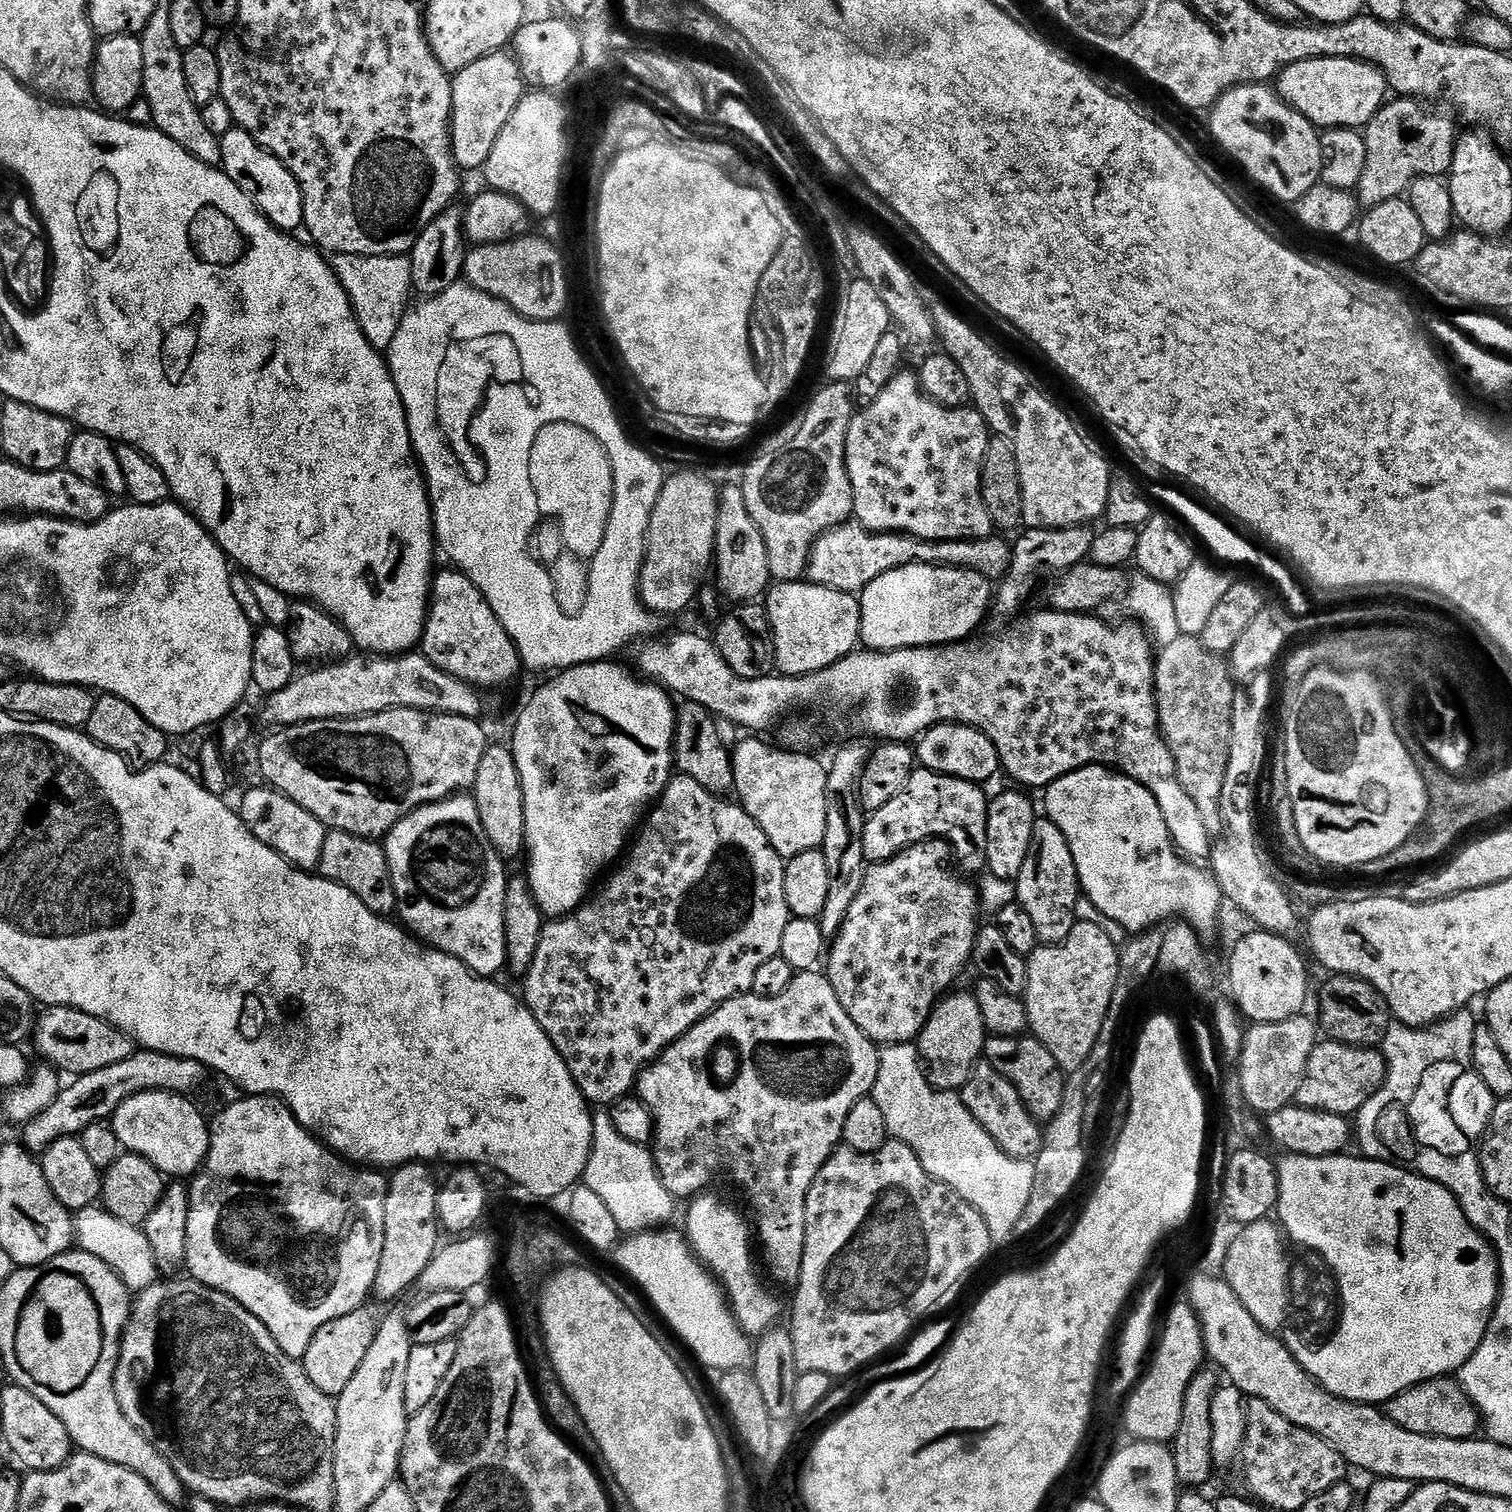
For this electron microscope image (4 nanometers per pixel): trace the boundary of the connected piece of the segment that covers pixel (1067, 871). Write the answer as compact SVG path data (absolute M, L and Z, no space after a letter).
M1047 818L1037 819L1032 842L1034 859L1015 885L1018 903L1030 914L1038 940L1044 944L1059 944L1068 940L1070 930L1078 924L1075 904L1082 897L1082 889L1074 866L1074 854L1070 854L1066 834Z

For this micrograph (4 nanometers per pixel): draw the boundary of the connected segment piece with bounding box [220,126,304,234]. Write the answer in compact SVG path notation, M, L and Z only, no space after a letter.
M235 126L220 137L220 149L220 164L226 169L228 177L249 196L254 206L258 206L261 214L281 232L299 233L304 228L304 195L288 167L267 152L250 133Z

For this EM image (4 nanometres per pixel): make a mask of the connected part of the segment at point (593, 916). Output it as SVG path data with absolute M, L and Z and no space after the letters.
M676 774L660 793L658 803L639 825L626 855L611 869L612 877L597 890L596 897L593 900L585 899L575 911L549 919L543 925L537 952L523 977L525 980L522 1000L528 1005L538 1026L542 1026L558 1054L562 1054L578 1090L589 1105L611 1106L616 1100L627 1097L635 1089L636 1078L641 1069L649 1067L679 1036L684 1036L699 1020L705 1020L718 1006L733 1000L735 996L752 992L754 974L758 972L758 966L780 955L782 930L786 930L790 919L784 881L785 863L785 857L780 856L774 846L770 846L770 838L762 834L762 826L758 826L758 822L754 822L754 818L746 814L740 803L732 798L716 796L710 790L698 786L694 778Z

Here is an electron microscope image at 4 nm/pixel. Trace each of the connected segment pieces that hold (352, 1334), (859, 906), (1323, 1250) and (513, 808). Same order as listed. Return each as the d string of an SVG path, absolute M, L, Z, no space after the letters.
M367 1307L355 1308L350 1314L342 1314L342 1318L334 1318L334 1322L326 1322L326 1326L322 1326L322 1330L318 1330L318 1334L314 1334L302 1363L310 1382L314 1382L314 1386L318 1386L318 1390L322 1390L322 1394L339 1398L342 1390L346 1390L346 1386L350 1386L350 1378L354 1378L354 1374L358 1374L358 1366L362 1366L362 1358L366 1358L366 1350L370 1348L370 1342L376 1337L378 1327L377 1317L372 1317L368 1311Z
M919 840L894 853L889 860L867 865L858 894L836 929L826 952L826 975L838 1002L877 1046L911 1044L919 1037L938 999L960 976L972 958L978 923L978 892L954 867L953 852L946 840Z
M1360 1154L1348 1155L1285 1155L1284 1161L1279 1161L1278 1164L1280 1193L1275 1215L1285 1237L1301 1249L1328 1256L1328 1260L1336 1264L1336 1272L1340 1272L1340 1284L1344 1284L1344 1325L1334 1329L1329 1344L1322 1345L1320 1349L1307 1348L1306 1345L1300 1344L1295 1346L1294 1353L1298 1363L1326 1391L1354 1403L1384 1406L1398 1394L1402 1394L1402 1390L1413 1388L1427 1380L1437 1380L1439 1376L1451 1377L1459 1373L1460 1367L1470 1359L1474 1350L1478 1350L1486 1334L1488 1320L1496 1308L1496 1295L1500 1293L1500 1271L1496 1265L1496 1251L1478 1229L1470 1226L1466 1214L1462 1214L1462 1206L1458 1206L1454 1194L1450 1194L1446 1186L1420 1176L1417 1172L1410 1172L1407 1168L1399 1168L1397 1164L1387 1164L1384 1160L1369 1160Z
M489 743L482 754L482 762L478 765L478 774L474 785L476 809L482 818L482 830L486 830L486 838L490 838L490 846L505 862L521 859L525 851L524 835L526 834L526 806L522 794L522 782L518 774L518 766L514 762L514 754L507 743Z

